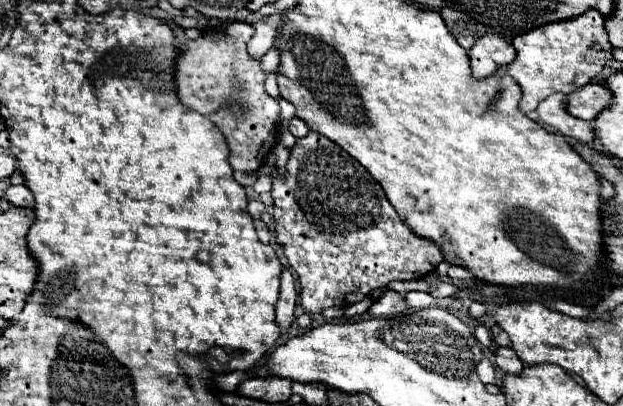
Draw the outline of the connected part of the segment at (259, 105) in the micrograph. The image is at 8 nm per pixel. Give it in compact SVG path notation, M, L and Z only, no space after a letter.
M228 22L222 26L216 26L214 30L202 32L196 40L186 40L184 46L178 48L176 64L174 64L174 84L178 100L184 102L186 108L196 110L198 114L210 118L218 130L226 136L228 148L230 148L230 166L232 170L242 172L256 172L268 154L272 146L276 144L276 122L280 122L280 106L274 98L270 98L264 92L264 80L266 74L260 68L260 60L248 58L246 44L252 36L252 28L246 22Z

